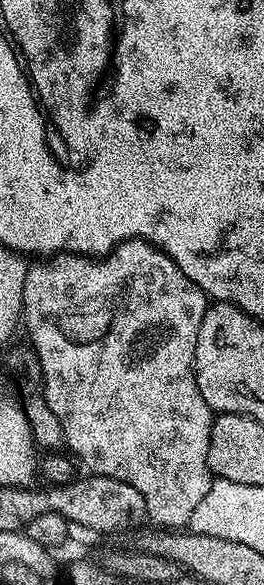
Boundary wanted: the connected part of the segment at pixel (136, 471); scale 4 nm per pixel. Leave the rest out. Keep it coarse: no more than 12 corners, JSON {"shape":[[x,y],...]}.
{"shape":[[143,238],[29,267],[44,397],[90,474],[186,528],[208,299]]}

